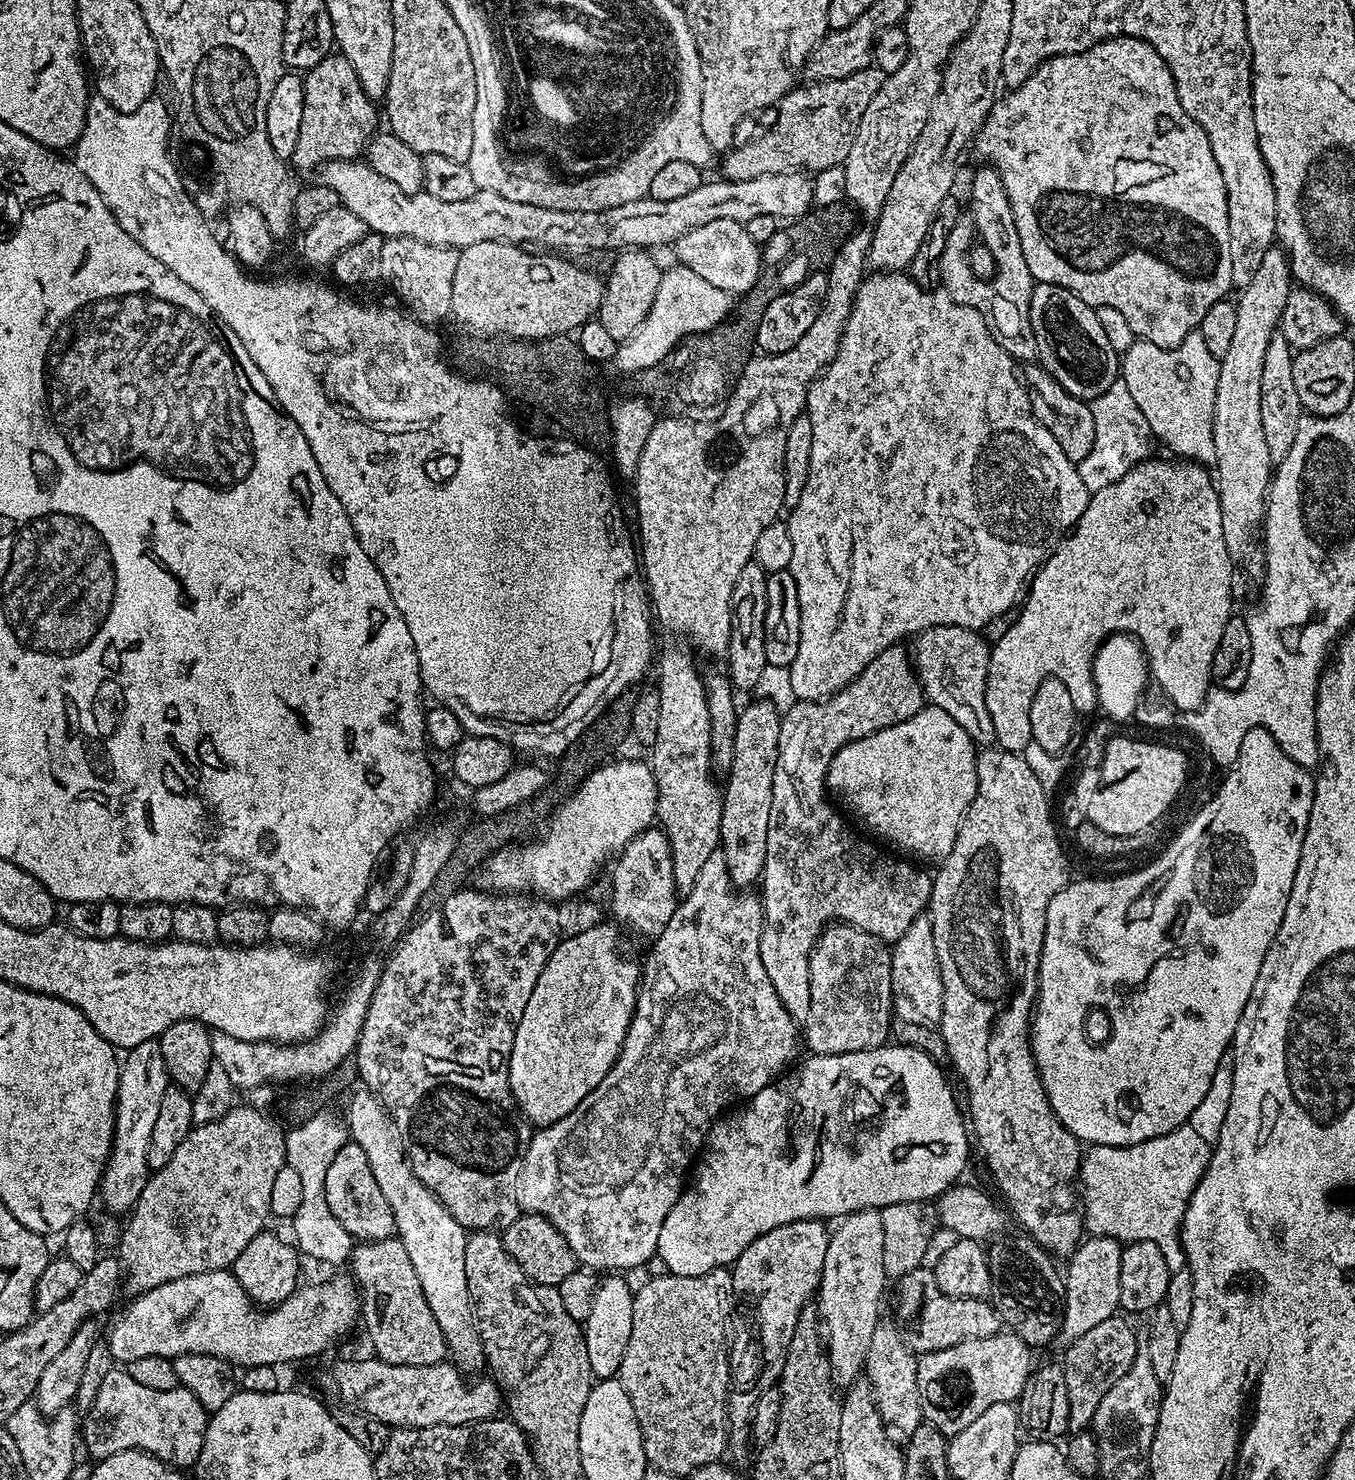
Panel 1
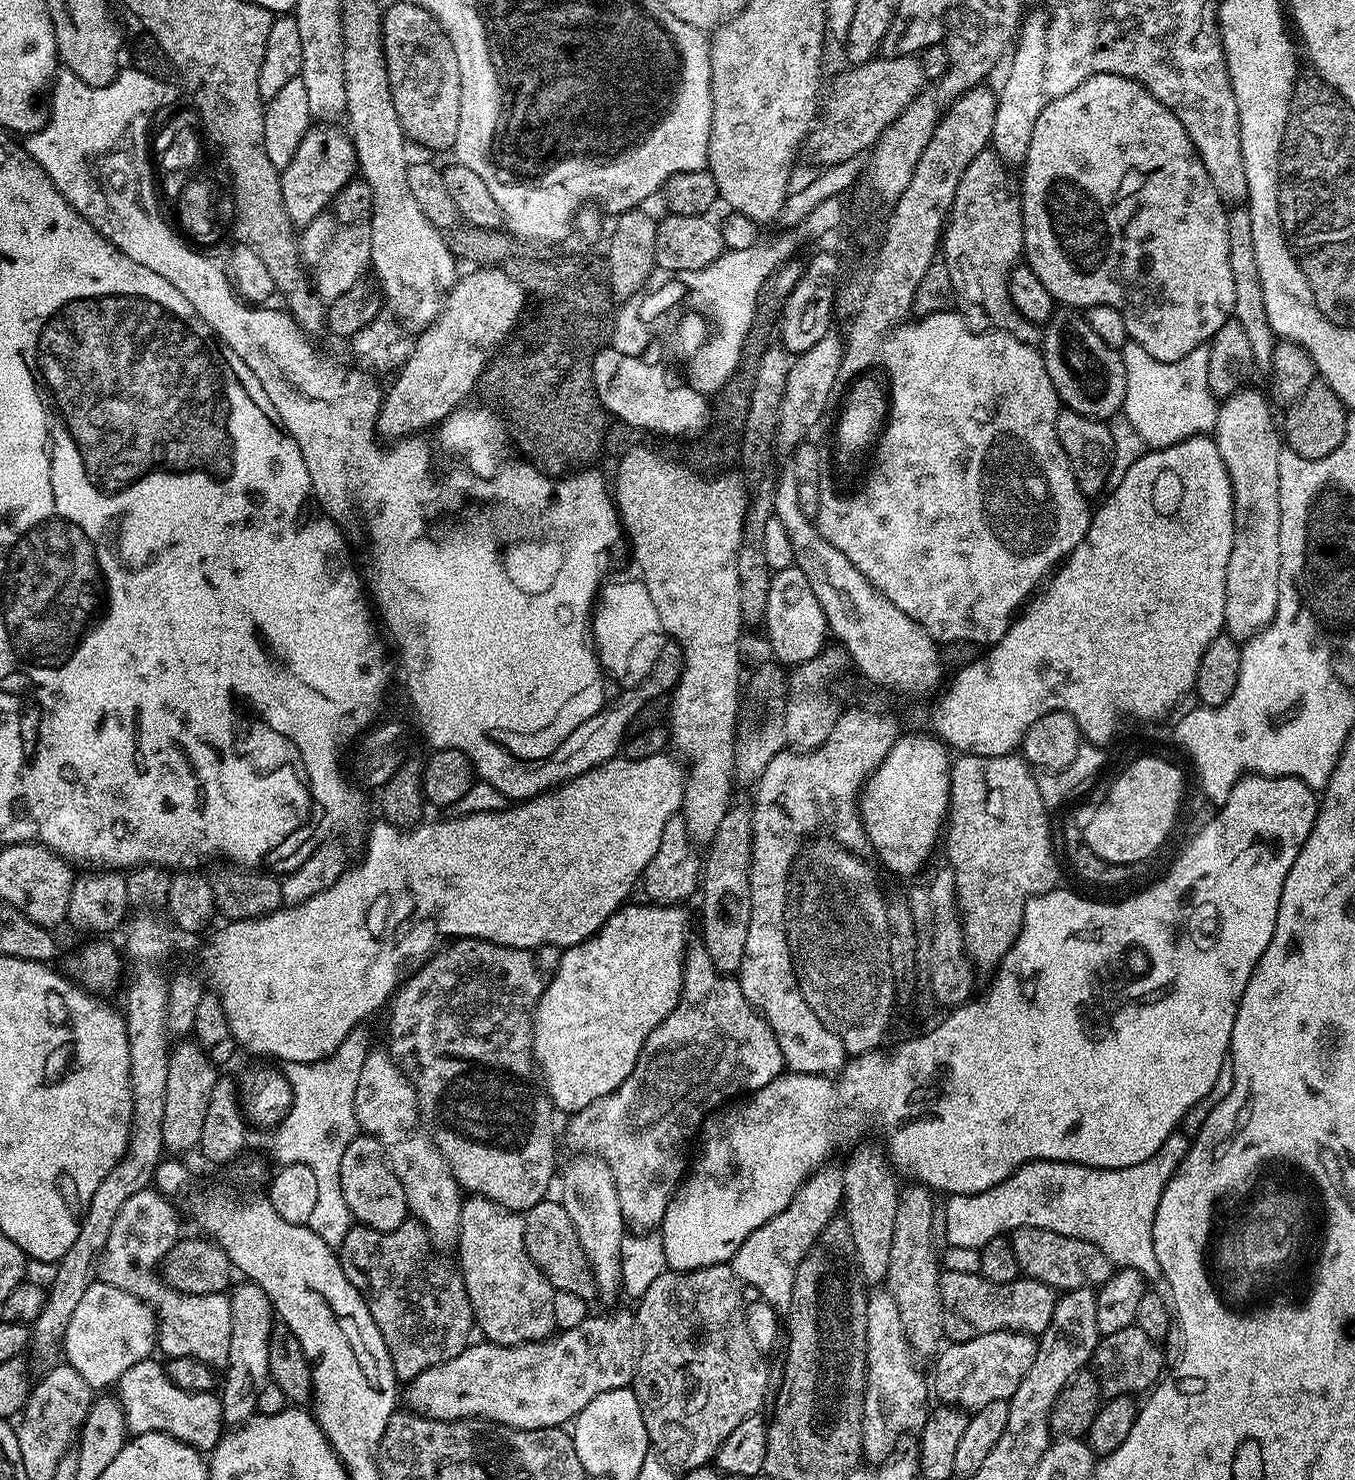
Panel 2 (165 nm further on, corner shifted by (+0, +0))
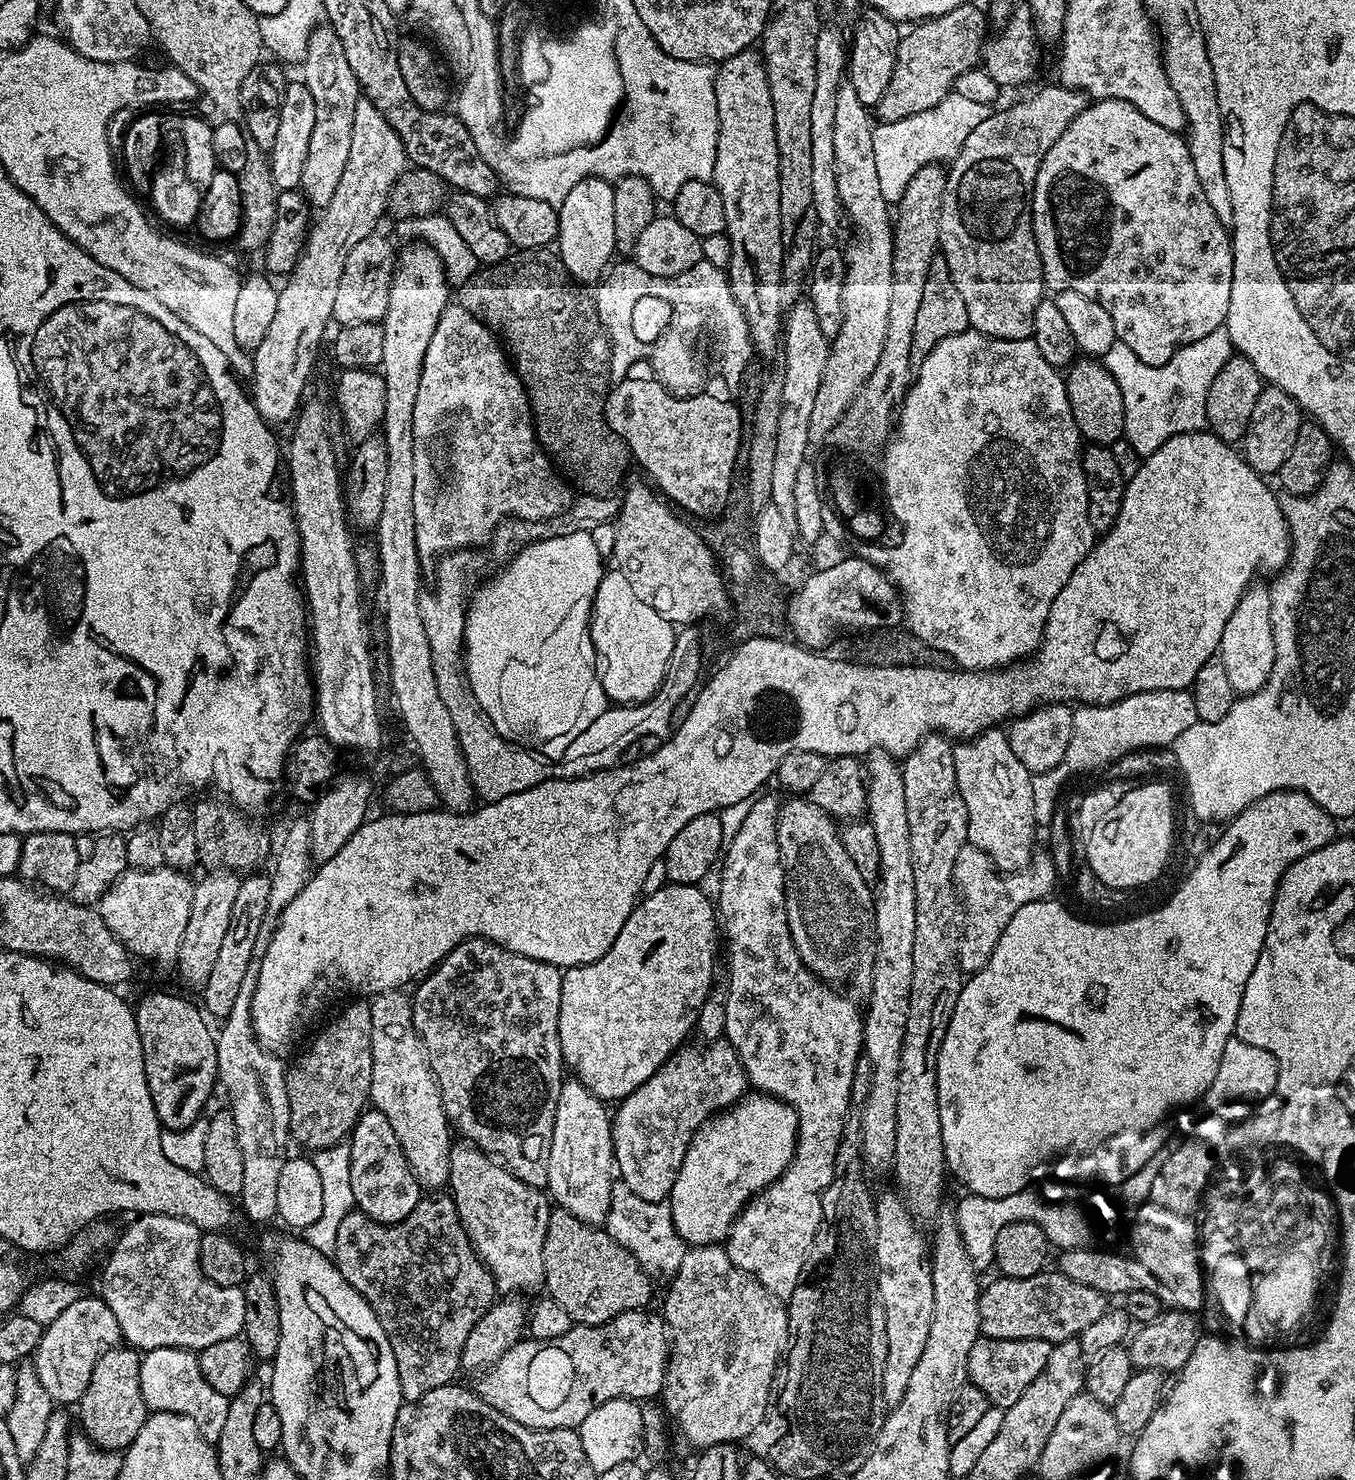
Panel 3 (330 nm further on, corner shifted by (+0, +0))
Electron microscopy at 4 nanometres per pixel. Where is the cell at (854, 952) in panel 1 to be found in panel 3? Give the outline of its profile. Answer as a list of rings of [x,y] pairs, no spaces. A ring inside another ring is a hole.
[[[788,798],[780,805],[776,833],[780,864],[784,868],[784,905],[790,926],[790,938],[804,966],[821,980],[833,985],[849,984],[853,993],[872,990],[872,967],[876,957],[876,923],[872,920],[874,892],[858,874],[858,866],[846,854],[833,817],[822,811],[810,798]]]

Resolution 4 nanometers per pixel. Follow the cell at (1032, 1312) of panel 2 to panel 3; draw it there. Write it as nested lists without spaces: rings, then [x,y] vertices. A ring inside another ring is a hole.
[[[1045,1270],[1030,1278],[1000,1276],[980,1289],[980,1331],[989,1340],[1045,1340],[1052,1345],[1075,1340],[1086,1326],[1098,1322],[1110,1307],[1109,1297],[1066,1278],[1059,1270]]]

